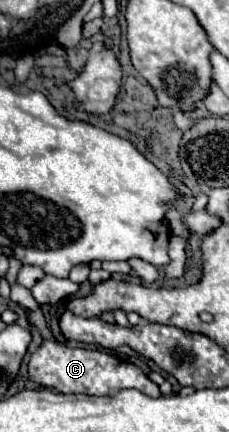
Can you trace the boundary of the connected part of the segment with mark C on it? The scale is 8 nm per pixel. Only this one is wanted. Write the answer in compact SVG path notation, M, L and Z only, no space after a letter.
M43 340L37 352L29 360L29 378L43 386L57 390L61 394L93 394L93 396L115 396L119 390L137 388L139 392L157 398L157 384L151 382L141 368L121 362L119 358L105 354L101 350L87 350L87 348L69 348L59 344L57 340Z

